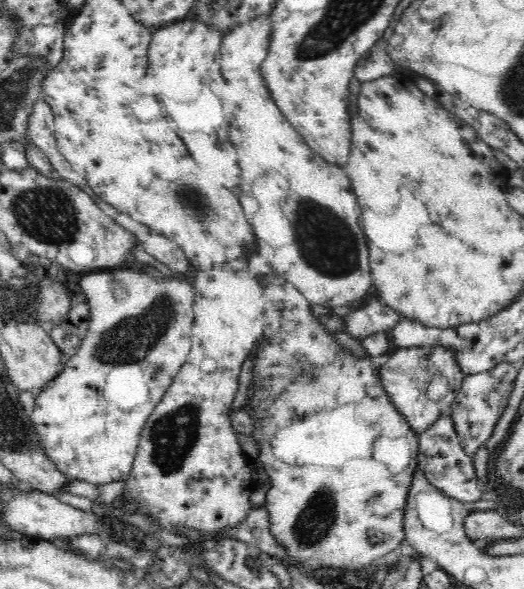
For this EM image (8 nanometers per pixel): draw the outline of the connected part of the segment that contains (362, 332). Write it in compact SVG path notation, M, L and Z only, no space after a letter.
M371 295L368 302L363 303L363 307L351 310L344 319L344 333L359 341L375 333L393 330L401 321L401 316L395 310L391 310L387 303L382 303L376 296Z

